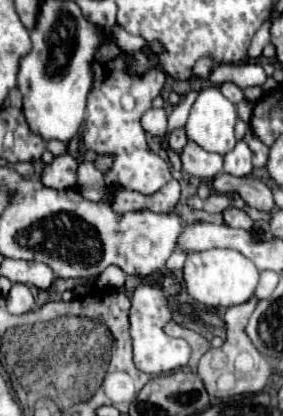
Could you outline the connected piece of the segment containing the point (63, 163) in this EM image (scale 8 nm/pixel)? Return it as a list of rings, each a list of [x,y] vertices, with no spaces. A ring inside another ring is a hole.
[[[69,154],[55,156],[55,160],[51,164],[47,164],[41,172],[43,186],[55,188],[55,190],[73,188],[77,182],[75,166],[77,166],[77,160],[73,156],[69,156]]]

